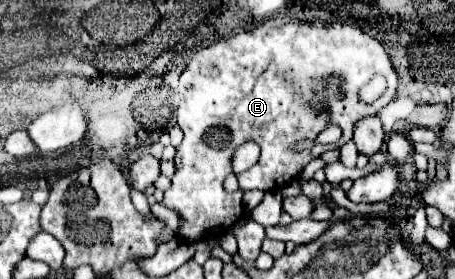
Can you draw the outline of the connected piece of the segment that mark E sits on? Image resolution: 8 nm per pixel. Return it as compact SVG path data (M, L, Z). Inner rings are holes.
M275 18L251 32L241 32L229 40L221 40L199 50L181 74L179 92L181 106L177 110L177 124L185 136L181 146L177 146L175 176L171 178L171 188L163 196L163 204L179 214L179 236L187 242L199 242L221 236L223 232L229 232L235 222L239 222L243 214L241 198L247 190L281 190L287 182L295 180L295 176L299 178L301 170L313 158L319 158L327 150L341 148L353 136L353 124L359 118L377 114L379 108L387 106L395 98L397 74L381 42L355 26ZM327 108L333 108L333 114L339 118L339 126L343 130L341 140L335 144L315 144L311 150L293 150L293 144L299 140L317 138L317 134L325 128L323 114L331 116ZM249 140L261 146L261 158L255 166L237 174L239 188L229 194L225 192L223 182L231 174L233 150Z

